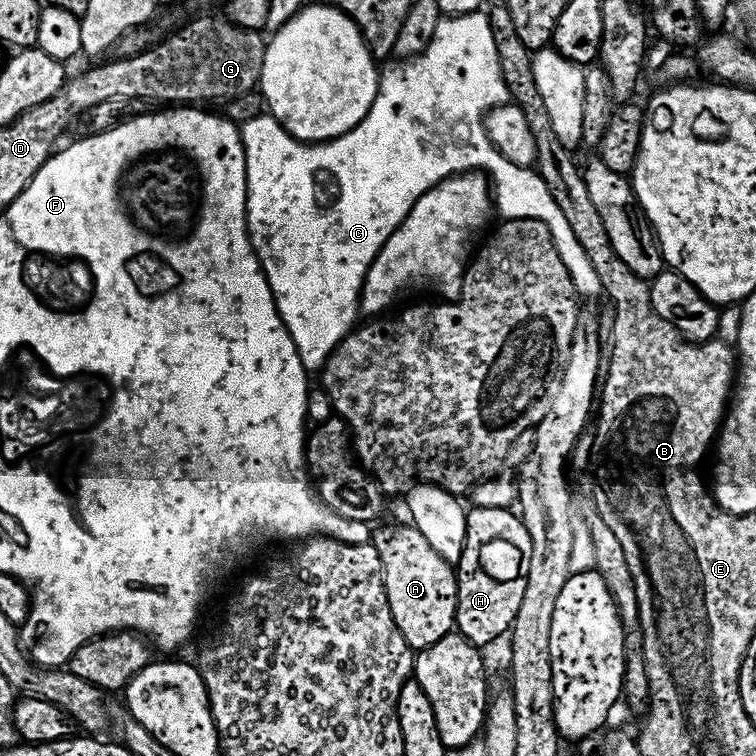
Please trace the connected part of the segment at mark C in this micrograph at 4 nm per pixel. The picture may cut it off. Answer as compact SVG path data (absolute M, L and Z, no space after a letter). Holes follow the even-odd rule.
M473 10L449 15L436 23L434 38L427 46L420 51L420 55L405 59L403 62L396 62L393 68L388 68L379 73L376 86L376 98L366 118L358 122L346 134L334 137L333 140L323 142L305 142L296 140L288 131L280 125L270 114L264 116L252 116L245 124L239 125L240 141L244 147L244 161L246 162L246 186L248 187L248 238L252 242L252 250L260 260L260 270L263 272L268 285L272 291L272 301L276 303L276 312L280 315L280 321L290 334L294 346L300 355L300 361L304 371L309 374L319 373L328 361L332 351L342 343L344 337L352 331L357 323L358 309L360 307L360 292L364 288L364 279L374 262L374 258L382 250L382 246L394 234L394 230L410 214L416 199L426 194L437 184L447 181L457 174L472 174L479 170L481 173L488 172L492 179L491 191L494 193L494 208L497 213L501 212L504 220L517 220L518 218L530 218L542 222L550 230L550 234L556 233L556 212L558 202L550 194L546 182L541 178L540 173L532 168L519 168L514 162L506 162L502 154L490 142L490 138L484 129L484 115L490 109L500 104L509 103L510 97L506 90L506 82L502 78L502 70L498 66L498 50L494 46L494 34L490 30L490 22L483 11ZM416 67L416 73L409 72Z

